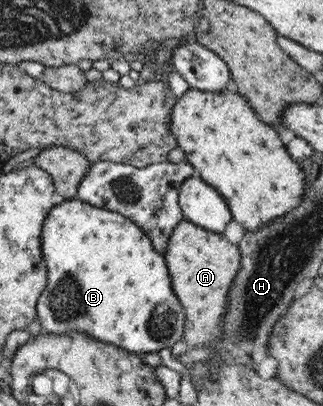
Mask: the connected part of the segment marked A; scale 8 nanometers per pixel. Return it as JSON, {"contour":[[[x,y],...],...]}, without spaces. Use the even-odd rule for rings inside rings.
{"contour":[[[183,218],[172,228],[163,258],[172,292],[184,312],[181,339],[189,345],[201,346],[210,340],[220,338],[222,334],[220,324],[222,324],[224,308],[228,304],[228,288],[240,266],[237,245],[231,244],[222,233],[198,228]]]}

